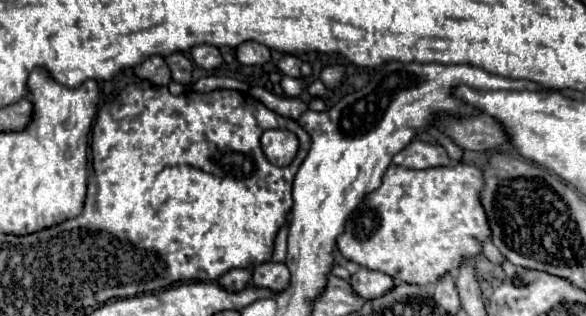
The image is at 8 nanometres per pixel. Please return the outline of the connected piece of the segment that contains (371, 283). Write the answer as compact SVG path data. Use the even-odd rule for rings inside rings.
M360 269L350 277L348 283L358 297L368 299L368 297L380 297L380 293L386 293L388 289L392 289L394 279L378 271Z

